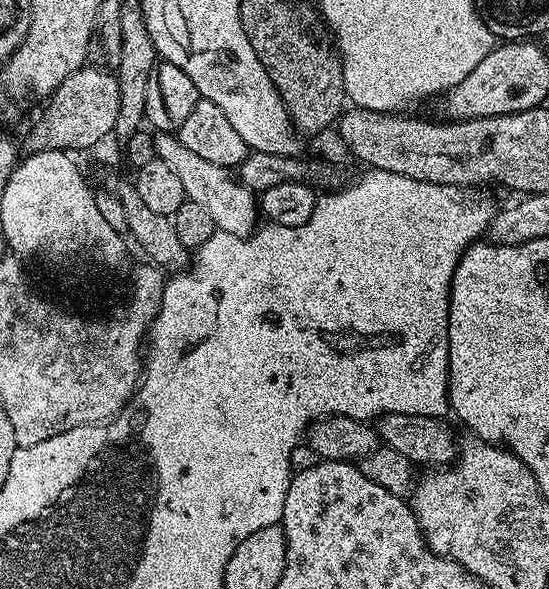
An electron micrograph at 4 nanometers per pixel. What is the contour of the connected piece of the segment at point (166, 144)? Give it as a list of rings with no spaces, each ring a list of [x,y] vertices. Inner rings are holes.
[[[158,132],[154,136],[153,142],[157,160],[167,163],[167,167],[171,167],[171,171],[175,171],[176,177],[183,183],[186,198],[201,204],[211,214],[214,226],[220,232],[247,237],[258,228],[258,198],[253,190],[246,187],[226,166],[219,163],[207,163],[207,159],[194,155],[190,149],[183,147],[183,143],[178,139],[176,133]]]

